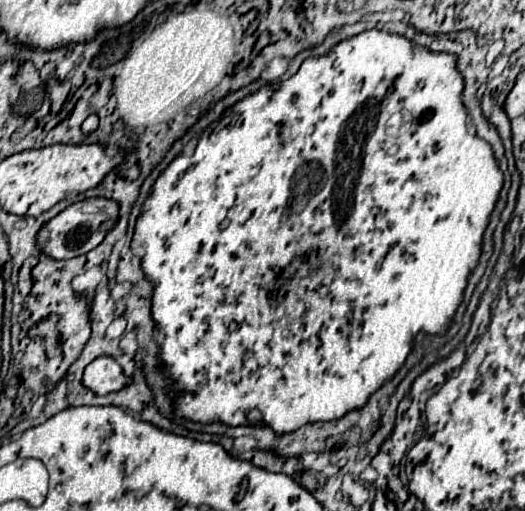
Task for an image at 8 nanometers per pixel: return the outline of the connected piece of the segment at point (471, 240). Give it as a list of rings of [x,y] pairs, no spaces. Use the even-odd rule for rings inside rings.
[[[369,30],[339,42],[325,56],[307,58],[299,72],[279,86],[263,86],[257,94],[237,102],[221,116],[221,120],[213,122],[201,134],[191,156],[181,154],[165,168],[145,202],[141,218],[137,220],[131,248],[139,250],[139,244],[145,248],[143,272],[153,282],[151,312],[165,336],[161,342],[161,358],[165,362],[165,370],[175,378],[175,390],[187,392],[175,400],[175,412],[179,416],[195,422],[221,420],[229,426],[241,426],[247,424],[247,414],[257,408],[263,414],[263,424],[271,426],[277,434],[293,432],[315,420],[335,420],[353,408],[361,408],[369,394],[393,378],[411,352],[411,340],[417,332],[443,334],[447,330],[455,308],[461,302],[469,272],[475,268],[481,254],[483,228],[503,186],[503,174],[493,158],[491,146],[465,128],[467,110],[461,104],[461,90],[463,78],[455,68],[453,54],[433,54],[425,48],[415,50],[407,38]],[[395,112],[407,112],[407,128],[399,128],[399,132],[389,126]],[[293,174],[301,174],[301,178],[291,182]],[[297,190],[307,190],[307,194],[309,190],[315,190],[301,214],[295,214]],[[223,220],[229,220],[225,228],[221,228]],[[295,258],[305,258],[309,268],[303,278],[295,276],[287,282],[281,278],[281,272]],[[275,292],[279,298],[269,300],[267,294]]]

